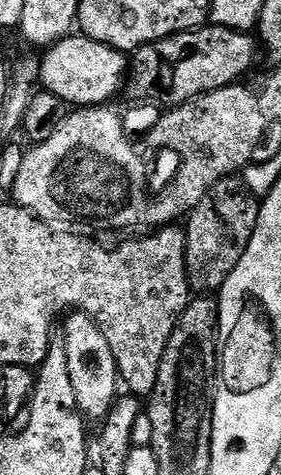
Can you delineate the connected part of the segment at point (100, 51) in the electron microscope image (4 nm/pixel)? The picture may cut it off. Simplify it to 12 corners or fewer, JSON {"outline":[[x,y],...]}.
{"outline":[[67,36],[45,51],[41,89],[67,107],[105,106],[128,58]]}

